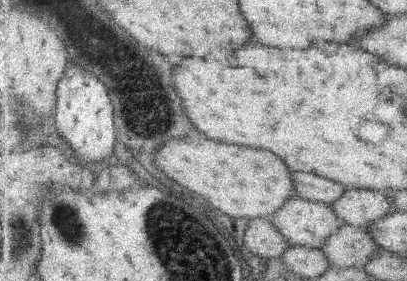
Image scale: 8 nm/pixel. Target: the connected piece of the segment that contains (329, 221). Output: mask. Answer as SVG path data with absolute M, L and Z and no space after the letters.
M294 195L271 218L291 245L321 248L347 221L338 216L331 204L314 202Z

